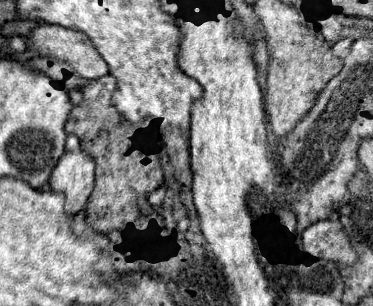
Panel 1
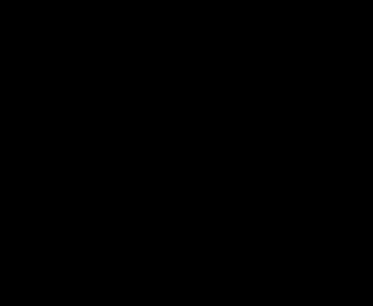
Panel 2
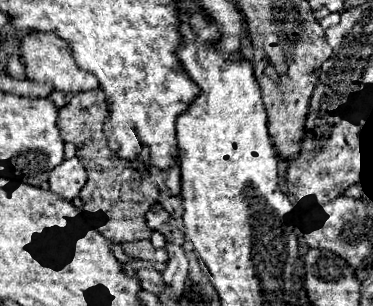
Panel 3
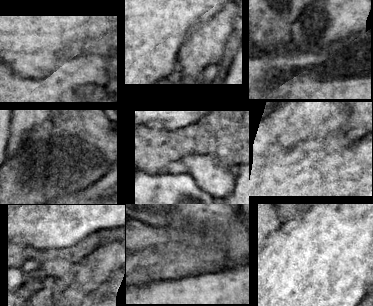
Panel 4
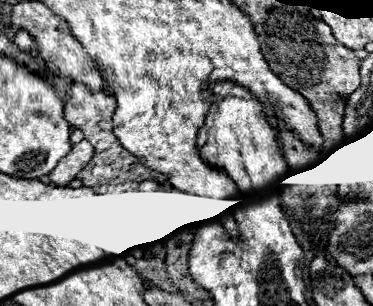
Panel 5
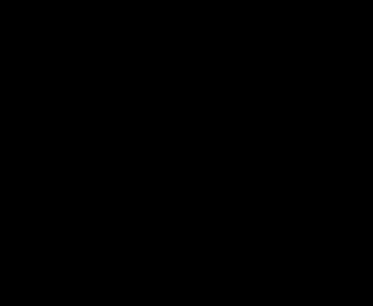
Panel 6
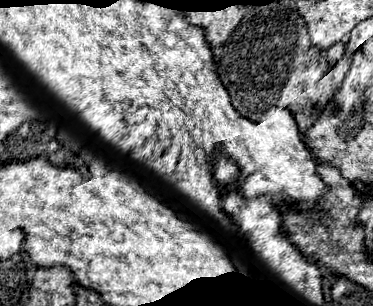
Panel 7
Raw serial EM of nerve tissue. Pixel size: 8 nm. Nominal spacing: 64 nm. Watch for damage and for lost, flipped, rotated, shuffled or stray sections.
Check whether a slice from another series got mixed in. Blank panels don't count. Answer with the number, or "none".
none

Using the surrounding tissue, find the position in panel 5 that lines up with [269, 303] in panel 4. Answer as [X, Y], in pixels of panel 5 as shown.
[40, 249]

